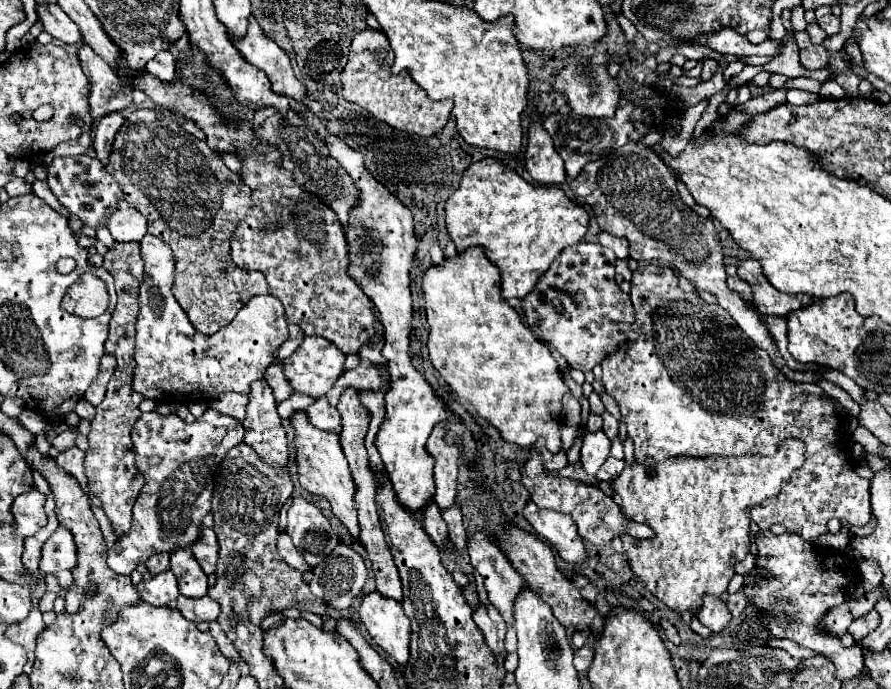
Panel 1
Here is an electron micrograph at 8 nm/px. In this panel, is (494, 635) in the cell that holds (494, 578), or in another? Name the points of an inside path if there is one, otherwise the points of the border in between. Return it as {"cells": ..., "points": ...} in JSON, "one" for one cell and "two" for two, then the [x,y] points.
{"cells":"two","points":[[475,571],[483,578],[487,597],[499,610],[508,628]]}

